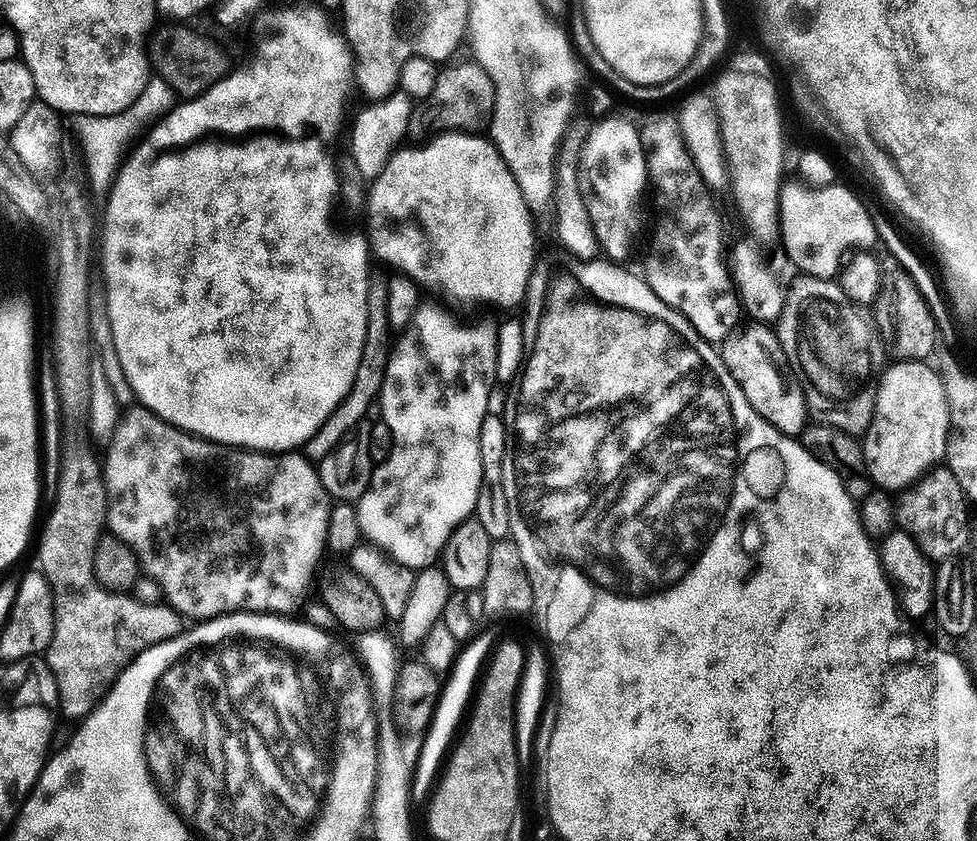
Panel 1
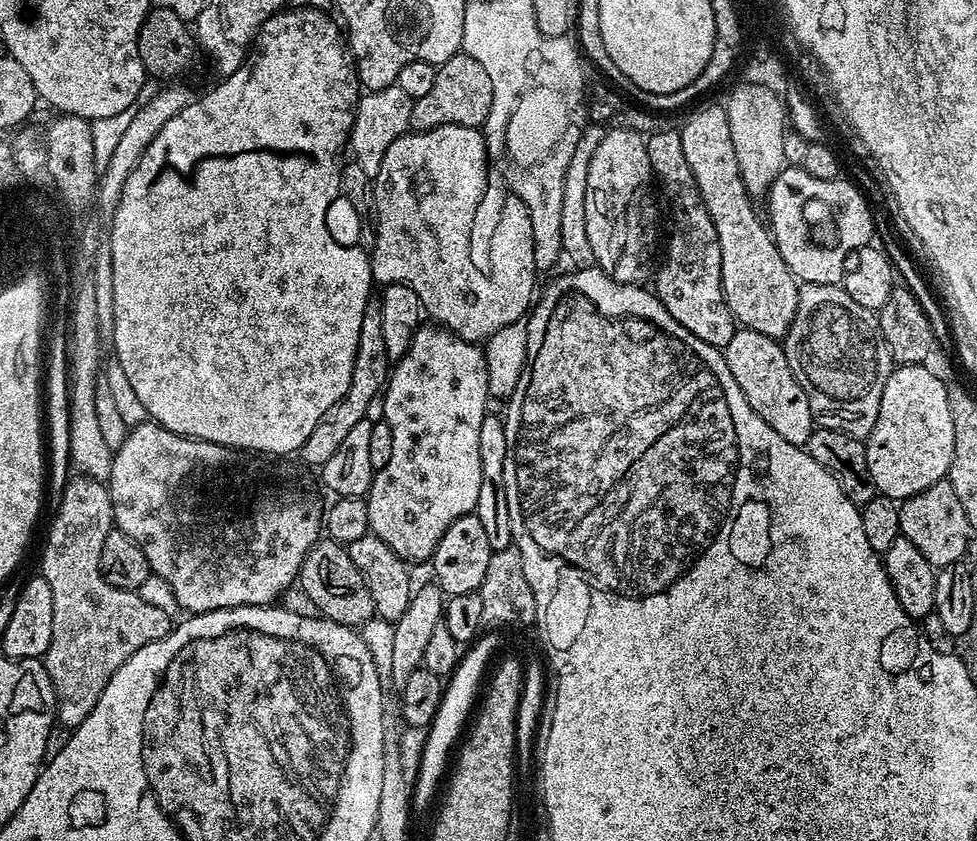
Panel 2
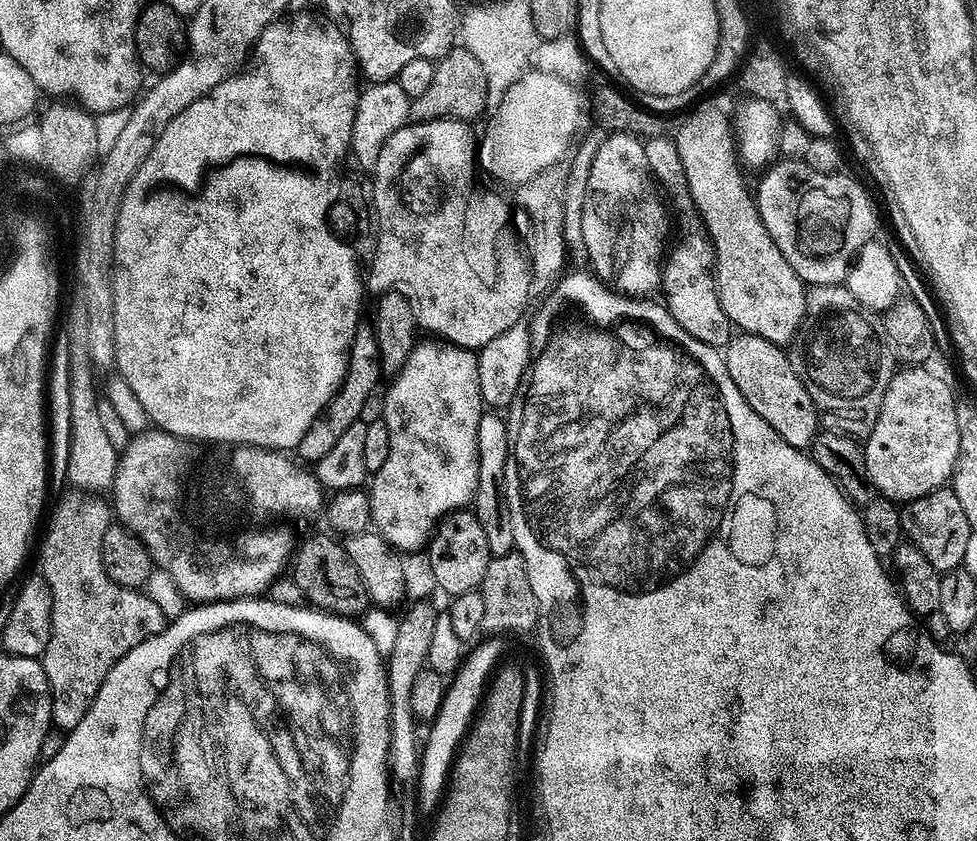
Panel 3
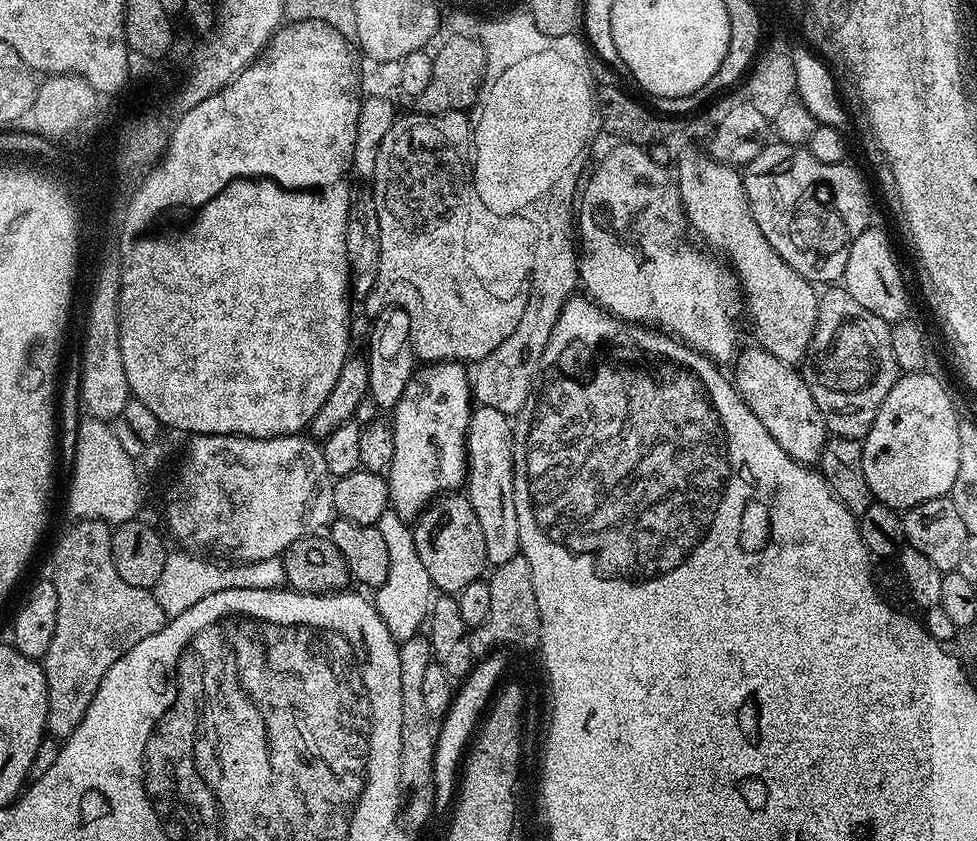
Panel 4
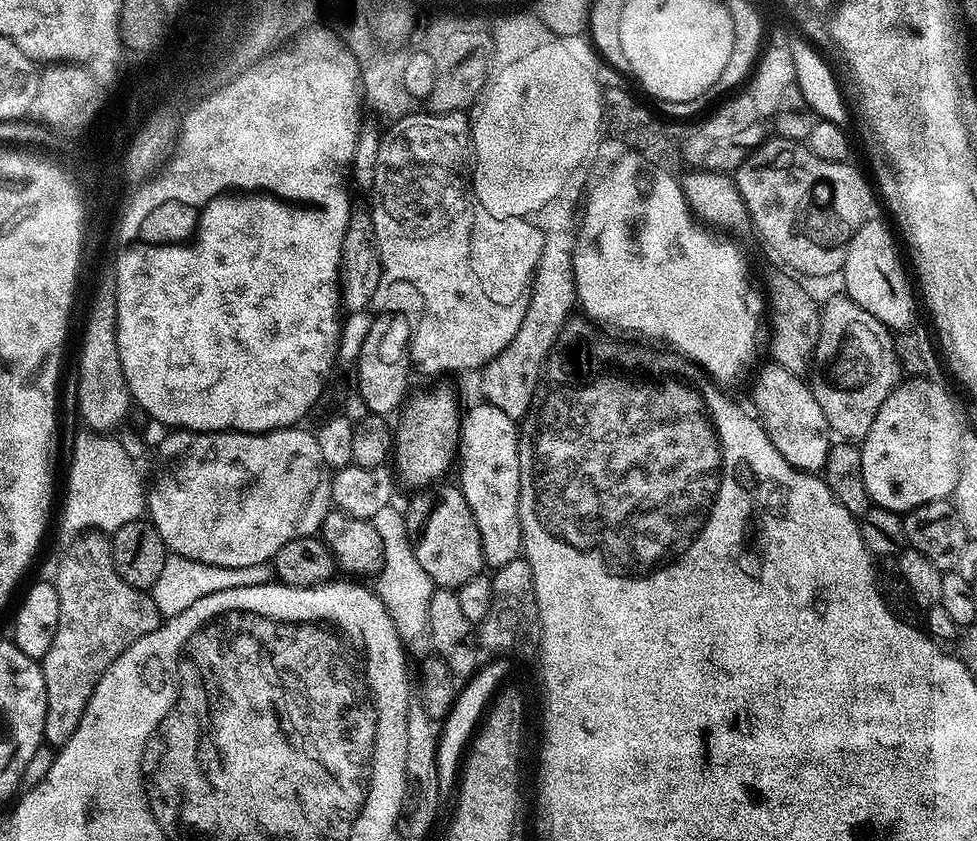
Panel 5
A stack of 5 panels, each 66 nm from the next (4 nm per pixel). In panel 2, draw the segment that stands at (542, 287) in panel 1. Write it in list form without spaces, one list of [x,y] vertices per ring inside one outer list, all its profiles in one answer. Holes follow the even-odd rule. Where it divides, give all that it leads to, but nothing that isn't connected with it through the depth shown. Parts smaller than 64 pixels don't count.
[[[591,267],[580,268],[577,272],[570,272],[567,276],[558,277],[553,284],[545,286],[544,293],[542,293],[542,288],[534,304],[534,312],[537,312],[537,316],[529,315],[526,320],[529,345],[535,346],[539,344],[542,329],[547,326],[549,320],[556,316],[564,300],[566,302],[571,302],[572,300],[582,302],[582,306],[589,308],[599,318],[609,319],[610,322],[621,323],[622,326],[629,328],[633,328],[633,326],[656,328],[659,326],[662,314],[668,312],[664,303],[660,301],[659,296],[653,294],[649,289],[648,293],[646,289],[640,288],[644,286],[619,284],[611,274],[600,271],[599,267]]]

